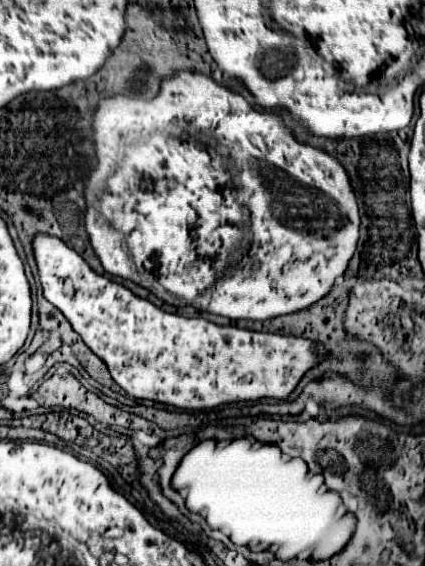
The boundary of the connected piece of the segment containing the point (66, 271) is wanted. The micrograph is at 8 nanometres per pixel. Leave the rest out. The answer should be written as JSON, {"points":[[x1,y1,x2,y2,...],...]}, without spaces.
{"points":[[37,235,33,239,33,251,45,299,65,315,83,343,107,365,113,381,135,399,165,403,189,412,215,409,232,403,253,403,263,397,287,399,309,369,329,359,329,349,321,341,293,335,257,333,235,325,215,325,202,317,187,318,167,313,155,307,151,301,133,295,123,285,97,275,71,247,57,237]]}

